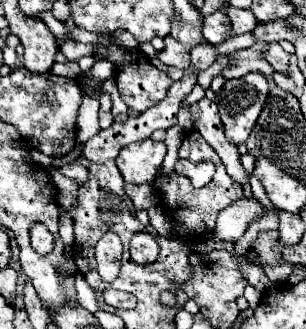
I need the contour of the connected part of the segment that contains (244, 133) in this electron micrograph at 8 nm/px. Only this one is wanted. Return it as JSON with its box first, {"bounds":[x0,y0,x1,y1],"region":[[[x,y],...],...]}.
{"bounds":[218,72,268,144],"region":[[[250,72],[244,78],[228,80],[218,94],[218,106],[226,138],[234,144],[248,140],[264,102],[268,98],[268,80],[260,72]]]}

